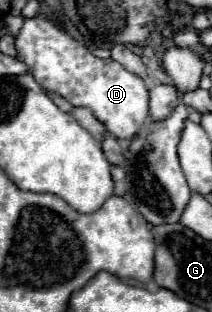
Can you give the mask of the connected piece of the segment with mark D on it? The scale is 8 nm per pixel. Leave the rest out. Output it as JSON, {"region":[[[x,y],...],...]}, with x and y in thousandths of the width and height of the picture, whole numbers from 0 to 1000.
{"region":[[[208,54],[123,61],[75,112],[85,189],[113,196],[160,253],[226,292],[292,304],[321,330],[415,343],[547,446],[623,446],[698,388],[698,272],[575,208],[500,202],[434,176],[377,131],[274,93]]]}

